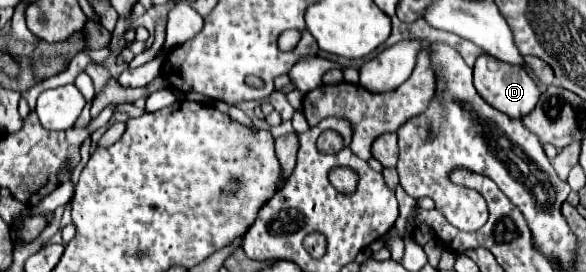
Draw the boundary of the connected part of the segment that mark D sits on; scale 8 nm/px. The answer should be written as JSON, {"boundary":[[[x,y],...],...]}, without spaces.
{"boundary":[[[486,53],[476,59],[474,87],[484,97],[484,101],[488,101],[492,107],[496,107],[502,113],[512,115],[512,117],[524,117],[526,113],[530,113],[534,109],[534,105],[538,103],[538,97],[540,97],[536,81],[530,77],[530,73],[524,67],[504,63],[504,61],[500,61],[492,55],[486,55]]]}

